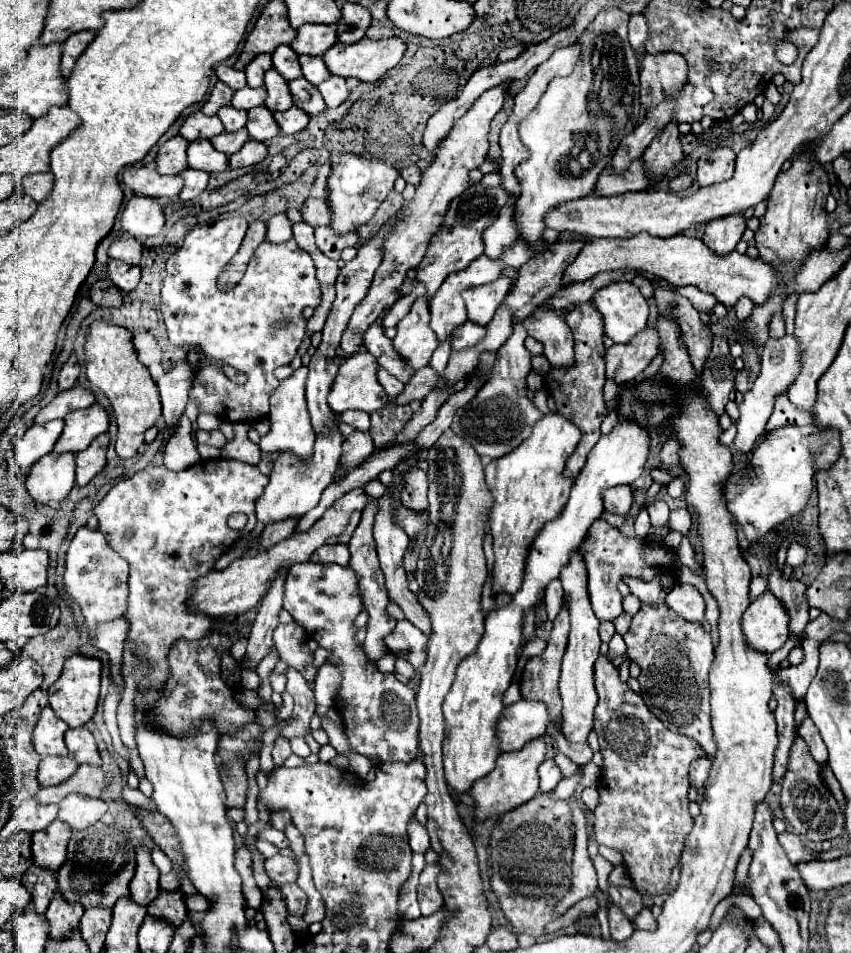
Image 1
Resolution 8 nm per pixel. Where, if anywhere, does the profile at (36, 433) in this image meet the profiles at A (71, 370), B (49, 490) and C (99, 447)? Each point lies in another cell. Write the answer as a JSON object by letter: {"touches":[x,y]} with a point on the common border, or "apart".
{"A":"apart","B":{"touches":[40,458]},"C":"apart"}

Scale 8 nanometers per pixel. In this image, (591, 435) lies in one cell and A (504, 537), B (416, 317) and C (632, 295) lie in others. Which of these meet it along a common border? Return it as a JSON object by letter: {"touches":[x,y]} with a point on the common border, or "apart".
{"A":{"touches":[575,447]},"B":"apart","C":{"touches":[599,314]}}

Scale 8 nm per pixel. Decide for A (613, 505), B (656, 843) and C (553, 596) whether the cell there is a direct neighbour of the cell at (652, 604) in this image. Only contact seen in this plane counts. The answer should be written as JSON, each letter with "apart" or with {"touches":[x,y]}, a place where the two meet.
{"A":"apart","B":{"touches":[668,728]},"C":"apart"}

